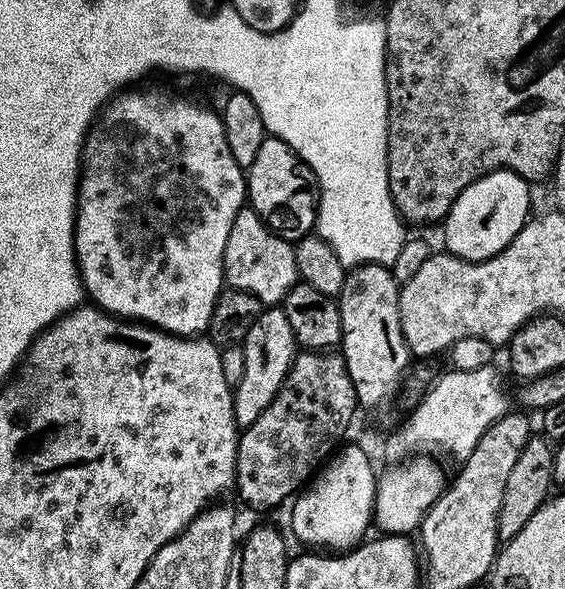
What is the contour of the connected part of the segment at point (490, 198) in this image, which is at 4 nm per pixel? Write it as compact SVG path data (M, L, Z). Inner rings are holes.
M495 170L492 174L482 176L470 188L466 188L458 196L458 200L450 208L447 218L443 219L444 242L447 253L455 258L465 258L468 262L481 262L487 258L493 258L495 254L501 254L518 236L518 232L530 217L528 205L532 198L528 195L530 184L522 176L518 176L512 170Z

